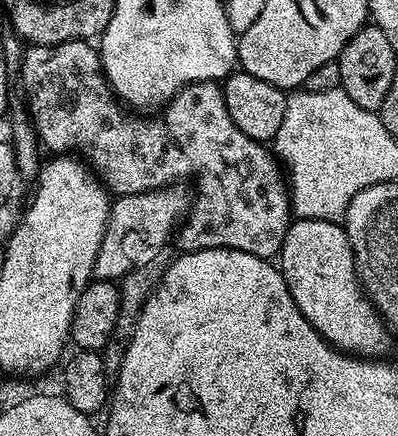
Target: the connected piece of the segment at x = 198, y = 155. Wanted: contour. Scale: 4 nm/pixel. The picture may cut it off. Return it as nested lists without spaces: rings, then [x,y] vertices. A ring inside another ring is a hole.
[[[90,40],[66,41],[56,45],[31,45],[24,48],[23,64],[18,68],[17,76],[23,80],[23,89],[27,92],[25,105],[29,110],[29,116],[34,124],[35,132],[39,134],[42,148],[44,150],[52,149],[50,152],[55,155],[78,155],[90,166],[95,176],[103,182],[104,186],[112,194],[124,197],[134,193],[147,193],[151,189],[165,189],[168,185],[183,183],[186,177],[195,177],[195,185],[199,188],[199,197],[197,193],[197,196],[191,202],[191,211],[187,214],[177,233],[177,241],[179,237],[180,245],[178,248],[182,252],[192,253],[202,249],[236,249],[237,251],[245,251],[249,255],[257,255],[258,257],[278,258],[280,251],[283,250],[287,229],[293,220],[289,181],[285,176],[284,166],[281,164],[278,156],[264,142],[255,141],[249,135],[245,135],[245,131],[241,131],[241,127],[237,127],[237,123],[233,123],[233,115],[229,115],[229,107],[225,107],[225,95],[220,82],[198,81],[192,85],[186,85],[176,97],[171,98],[167,102],[165,108],[158,115],[123,113],[124,106],[119,98],[115,96],[111,89],[111,84],[107,82],[106,77],[103,75],[103,64],[99,58],[98,48]]]

